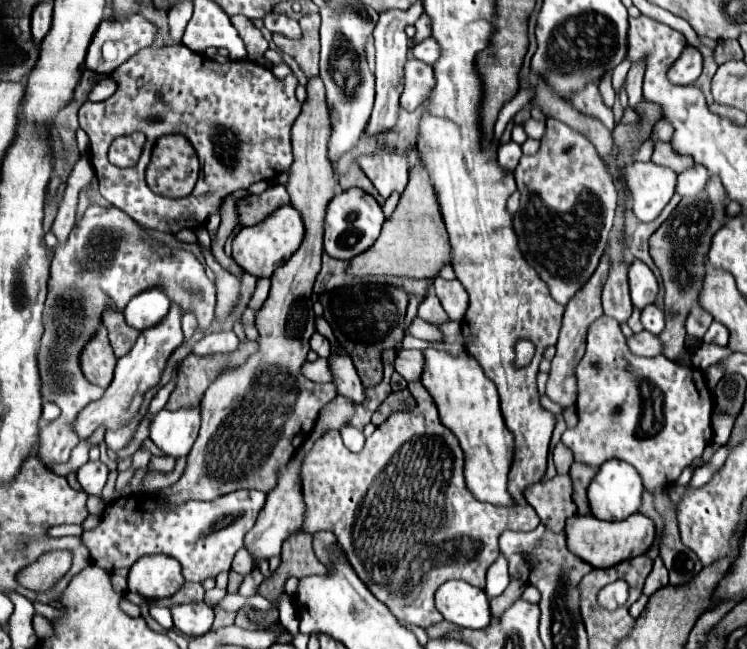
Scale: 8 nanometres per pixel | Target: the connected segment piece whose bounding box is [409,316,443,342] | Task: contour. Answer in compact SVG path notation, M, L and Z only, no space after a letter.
M415 316L415 320L411 322L411 328L409 328L409 334L415 336L415 338L421 338L421 340L431 340L431 342L439 342L443 336L441 332L437 332L435 326L431 326L429 322L421 320L419 316Z

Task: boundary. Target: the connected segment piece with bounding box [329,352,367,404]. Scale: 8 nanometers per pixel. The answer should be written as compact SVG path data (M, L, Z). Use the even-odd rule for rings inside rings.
M343 352L341 356L331 356L329 362L331 362L331 368L333 368L337 392L341 396L353 400L355 404L363 404L367 400L367 394L365 394L365 388L359 380L359 374L357 374L351 358Z

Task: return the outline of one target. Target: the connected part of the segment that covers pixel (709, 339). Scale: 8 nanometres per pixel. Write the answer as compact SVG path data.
M713 322L713 324L709 326L709 330L707 330L707 334L703 336L703 342L707 342L707 344L727 346L727 342L729 342L729 332L727 332L727 328L725 328L723 324Z

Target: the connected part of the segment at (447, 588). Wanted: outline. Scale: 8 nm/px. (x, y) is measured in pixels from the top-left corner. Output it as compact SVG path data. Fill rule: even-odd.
M463 580L445 582L435 594L435 606L447 622L453 622L461 628L481 630L491 622L487 594Z

